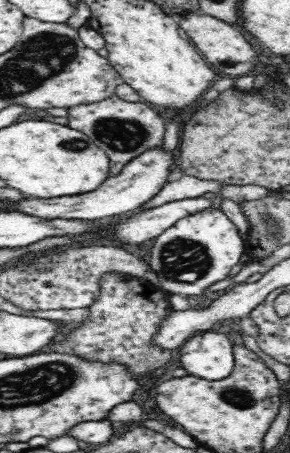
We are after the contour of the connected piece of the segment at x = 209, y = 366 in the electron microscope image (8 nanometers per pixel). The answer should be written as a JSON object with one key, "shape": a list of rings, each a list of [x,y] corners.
{"shape":[[[197,333],[179,346],[181,367],[189,375],[215,381],[225,379],[234,368],[233,344],[223,333]]]}

